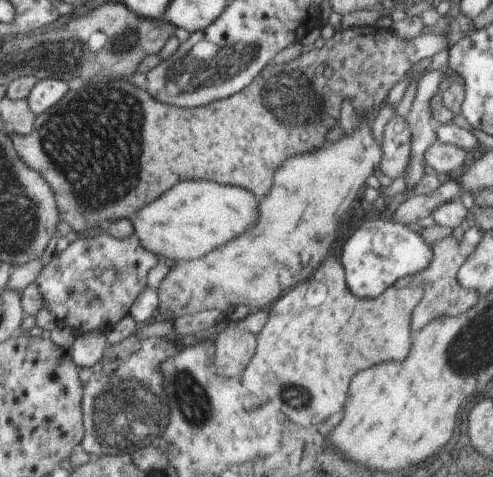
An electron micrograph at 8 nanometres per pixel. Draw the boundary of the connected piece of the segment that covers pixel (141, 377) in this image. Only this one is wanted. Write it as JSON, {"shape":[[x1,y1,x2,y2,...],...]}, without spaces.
{"shape":[[135,334,115,345,108,344,103,357,93,367,79,369,82,381,83,395,81,398,81,411,83,414,83,427,85,430,79,448,85,450,92,459,111,455,128,453,133,448,143,449,152,444,155,436,168,426,168,396,162,390,161,364,180,352,176,344,166,337,150,337,138,339]]}

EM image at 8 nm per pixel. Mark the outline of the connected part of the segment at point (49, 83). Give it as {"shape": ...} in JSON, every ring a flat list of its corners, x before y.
{"shape":[[39,79,27,96,30,110,37,115,51,109,70,90,67,80]]}

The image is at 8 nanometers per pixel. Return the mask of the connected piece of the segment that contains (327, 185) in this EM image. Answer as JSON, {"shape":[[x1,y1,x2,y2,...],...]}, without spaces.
{"shape":[[373,115,361,117,361,125,352,135,344,133,341,141,324,143,326,146,314,150,314,154,294,156,280,166,274,174,268,196,260,198,259,218,254,227,203,257,170,264,170,271,157,288,158,312,162,319,176,320,210,308,223,312,230,312,238,306,250,306,254,311,269,309,278,297,305,281,322,264,335,240,340,222,350,216,356,193,379,168,383,155,382,144,377,143,371,133]]}

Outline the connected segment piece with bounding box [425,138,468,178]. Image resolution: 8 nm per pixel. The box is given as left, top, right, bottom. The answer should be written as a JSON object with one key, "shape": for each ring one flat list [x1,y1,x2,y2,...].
{"shape":[[437,138,437,141,426,151,425,164,434,168,438,176,445,178,449,172,454,172,466,162,467,153,466,150,444,144]]}

